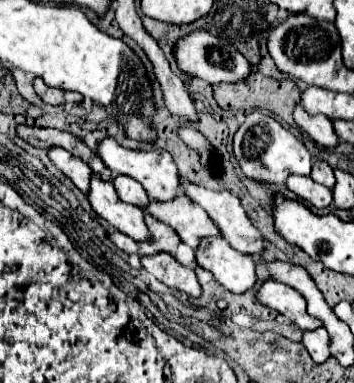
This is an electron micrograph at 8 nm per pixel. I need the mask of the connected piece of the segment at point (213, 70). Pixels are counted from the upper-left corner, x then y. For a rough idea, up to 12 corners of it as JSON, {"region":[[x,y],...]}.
{"region":[[209,31],[175,43],[177,67],[207,83],[247,79],[251,65]]}

